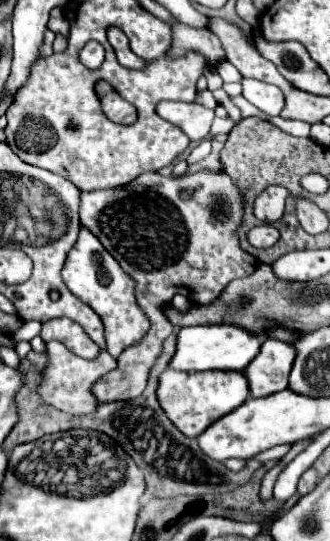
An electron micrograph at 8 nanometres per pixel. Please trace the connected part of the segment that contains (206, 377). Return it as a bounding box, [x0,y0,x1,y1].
[159,370,249,436]

